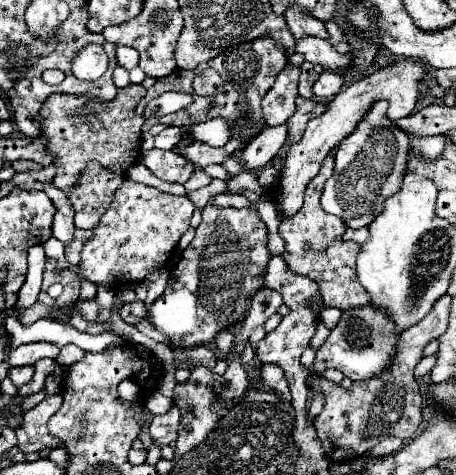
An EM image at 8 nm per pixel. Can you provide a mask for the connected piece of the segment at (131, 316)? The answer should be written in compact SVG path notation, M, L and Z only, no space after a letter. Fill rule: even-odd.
M141 300L125 302L125 304L121 306L121 316L123 316L123 320L125 320L127 324L135 324L135 322L139 322L141 318L147 318L147 310L145 310L145 306L143 306Z

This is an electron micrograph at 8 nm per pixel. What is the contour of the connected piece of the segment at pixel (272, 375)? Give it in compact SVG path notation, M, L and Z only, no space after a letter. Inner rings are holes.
M263 364L263 368L261 368L261 380L263 380L265 388L273 390L285 402L291 402L291 392L289 392L287 380L283 376L283 370L279 366L275 366L275 364Z

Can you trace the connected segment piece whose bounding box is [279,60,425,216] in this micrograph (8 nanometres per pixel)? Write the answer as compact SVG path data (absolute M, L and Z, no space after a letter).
M401 60L397 64L385 66L381 70L377 70L371 76L365 76L361 80L351 82L351 86L345 86L335 100L329 102L327 110L319 116L313 118L307 128L303 138L299 140L299 144L289 146L287 158L285 158L285 166L281 172L281 200L279 200L279 210L283 216L293 216L301 206L303 206L303 192L305 186L309 184L309 180L319 172L319 166L323 162L323 158L333 152L337 148L337 144L355 130L355 124L363 118L363 114L369 110L369 106L379 100L379 98L387 98L389 100L389 118L395 122L399 118L405 118L413 112L415 102L417 102L417 90L419 90L419 80L425 74L425 66L421 62L413 62L413 60Z

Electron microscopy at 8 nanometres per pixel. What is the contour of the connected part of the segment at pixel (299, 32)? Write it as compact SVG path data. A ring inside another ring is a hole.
M287 6L283 16L295 38L303 38L305 34L317 36L317 38L329 38L329 34L323 32L323 22L319 22L317 18L311 18L311 14L307 14L301 6Z

